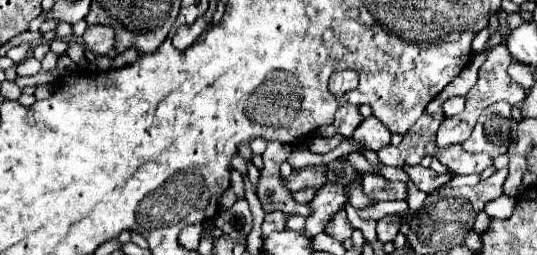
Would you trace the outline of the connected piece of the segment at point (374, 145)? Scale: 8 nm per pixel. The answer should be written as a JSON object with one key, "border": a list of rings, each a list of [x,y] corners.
{"border":[[[367,117],[363,119],[363,123],[353,131],[353,139],[363,143],[367,149],[371,151],[379,151],[381,147],[389,145],[391,141],[391,133],[387,131],[387,127],[377,119],[377,117]]]}

